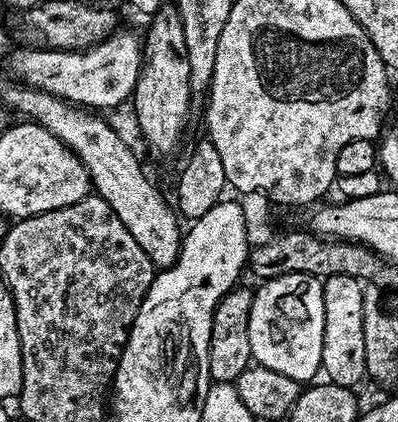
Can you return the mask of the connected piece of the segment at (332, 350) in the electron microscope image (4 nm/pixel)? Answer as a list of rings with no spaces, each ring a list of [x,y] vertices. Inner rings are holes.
[[[328,276],[323,280],[325,338],[321,346],[321,372],[330,383],[349,389],[354,389],[367,376],[363,289],[361,281],[352,276]]]

